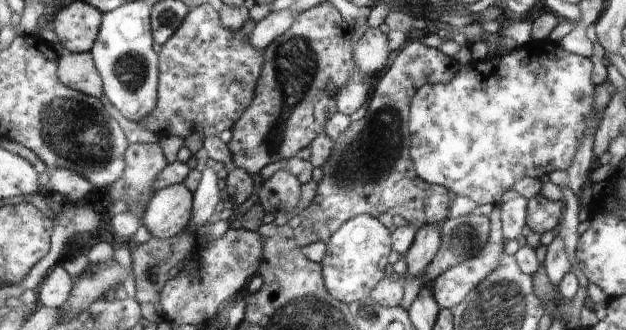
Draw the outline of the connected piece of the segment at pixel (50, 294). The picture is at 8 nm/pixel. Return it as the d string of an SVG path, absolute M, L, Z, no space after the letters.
M60 262L50 269L50 276L44 280L40 292L40 304L50 308L64 308L68 304L68 296L74 284L68 270Z

